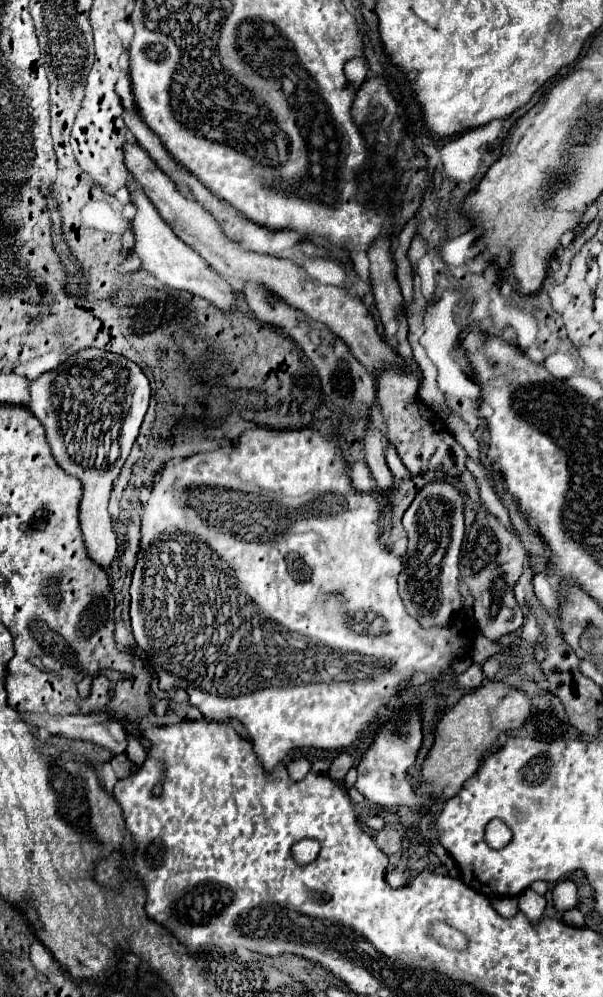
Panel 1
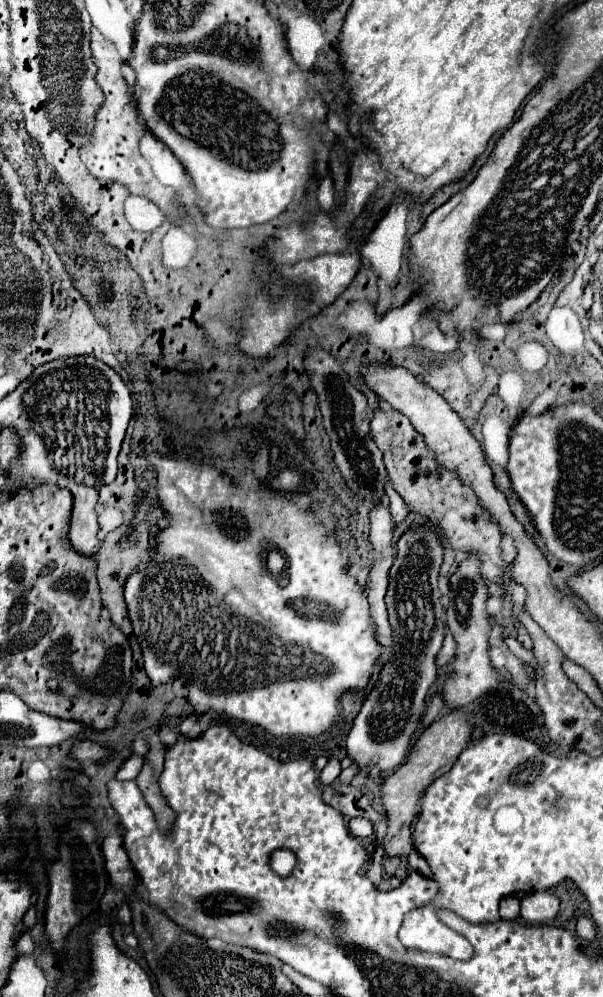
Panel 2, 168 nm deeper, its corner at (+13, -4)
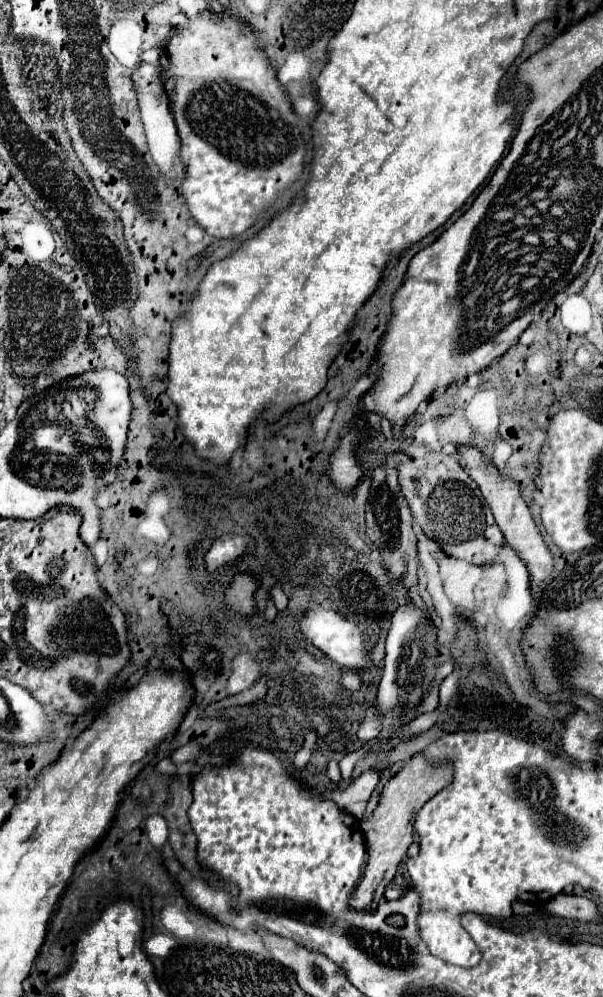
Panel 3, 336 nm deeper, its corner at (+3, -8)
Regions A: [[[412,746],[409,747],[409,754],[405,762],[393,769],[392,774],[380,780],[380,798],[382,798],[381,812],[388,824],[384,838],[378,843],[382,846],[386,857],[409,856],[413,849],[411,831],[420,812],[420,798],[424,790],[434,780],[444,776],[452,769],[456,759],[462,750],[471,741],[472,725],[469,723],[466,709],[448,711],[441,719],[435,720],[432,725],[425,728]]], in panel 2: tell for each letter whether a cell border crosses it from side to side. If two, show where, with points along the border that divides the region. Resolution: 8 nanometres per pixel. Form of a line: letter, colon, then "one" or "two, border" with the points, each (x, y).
A: one

